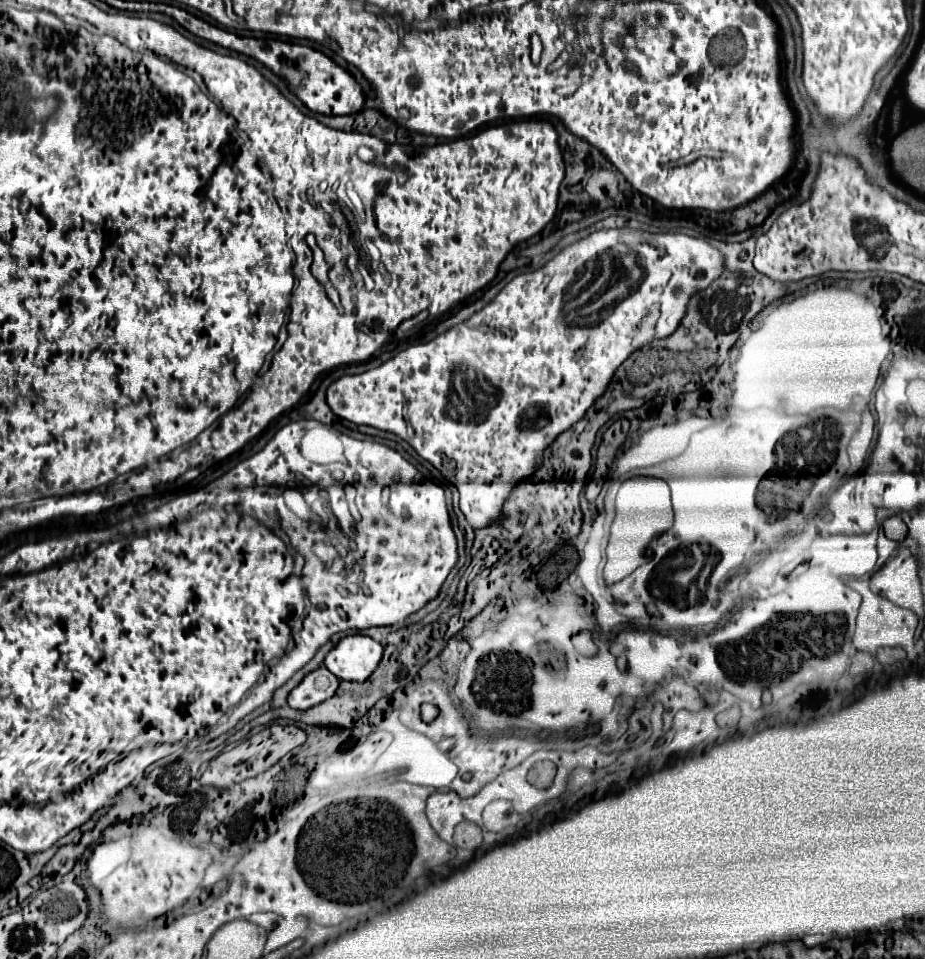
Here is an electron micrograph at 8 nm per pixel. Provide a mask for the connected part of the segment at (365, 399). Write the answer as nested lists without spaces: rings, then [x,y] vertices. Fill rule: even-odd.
[[[600,230],[600,232],[594,232],[590,238],[584,238],[578,244],[564,248],[558,256],[554,256],[540,270],[516,276],[478,314],[474,314],[470,320],[450,328],[448,332],[440,334],[432,342],[410,346],[374,370],[368,370],[368,372],[356,374],[356,376],[342,376],[340,380],[332,382],[328,392],[326,392],[328,406],[332,408],[332,412],[336,416],[340,416],[348,422],[374,426],[378,430],[386,430],[386,432],[392,432],[396,436],[402,436],[402,440],[406,440],[424,460],[428,460],[436,470],[440,470],[446,476],[448,482],[452,482],[458,488],[460,512],[470,522],[470,526],[486,526],[490,520],[498,518],[502,502],[510,494],[512,486],[516,482],[528,478],[536,470],[536,466],[540,464],[540,458],[542,458],[542,450],[548,448],[560,432],[564,432],[572,424],[576,424],[584,416],[584,412],[594,404],[594,400],[604,394],[614,370],[634,350],[642,348],[644,344],[650,344],[652,340],[666,338],[668,334],[672,334],[676,330],[676,326],[680,324],[684,312],[686,312],[686,304],[688,304],[690,296],[696,290],[706,288],[720,274],[722,274],[722,254],[714,246],[710,246],[706,240],[690,238],[686,234],[648,234],[642,230]],[[408,412],[420,412],[420,414],[414,414],[414,418],[410,418],[410,424],[414,428],[412,438],[408,436],[408,430],[406,430],[406,426],[409,426],[407,422],[409,420]]]

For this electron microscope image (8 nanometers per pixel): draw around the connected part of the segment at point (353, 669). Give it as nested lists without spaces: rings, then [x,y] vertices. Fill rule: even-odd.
[[[368,636],[342,638],[324,658],[324,666],[338,678],[348,682],[364,682],[382,658],[382,646]]]

